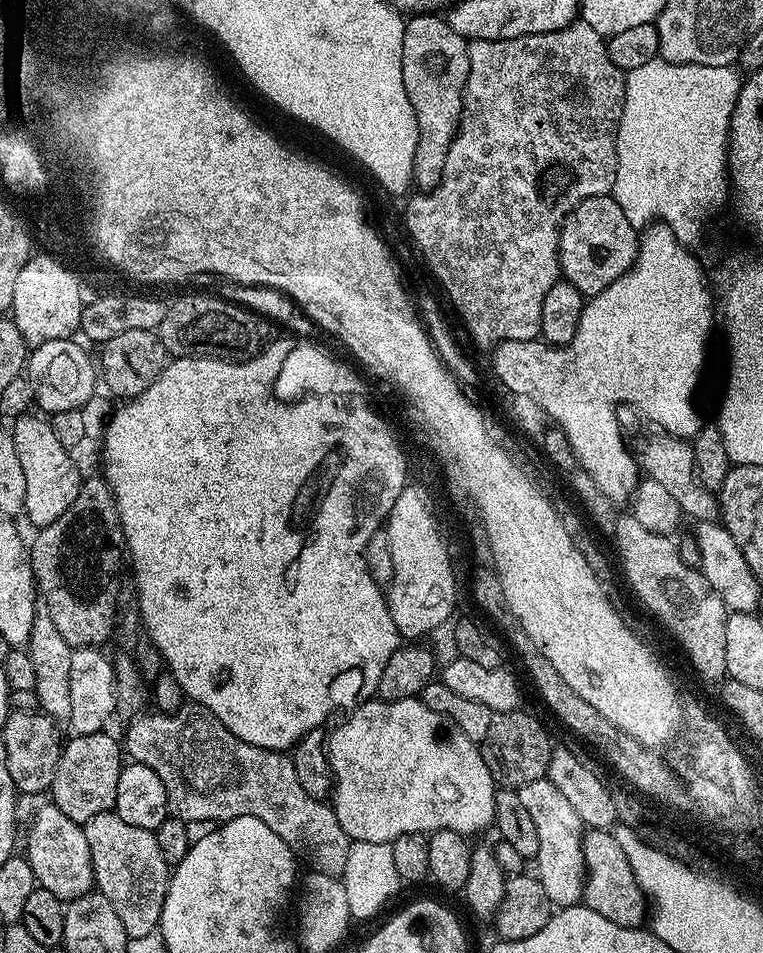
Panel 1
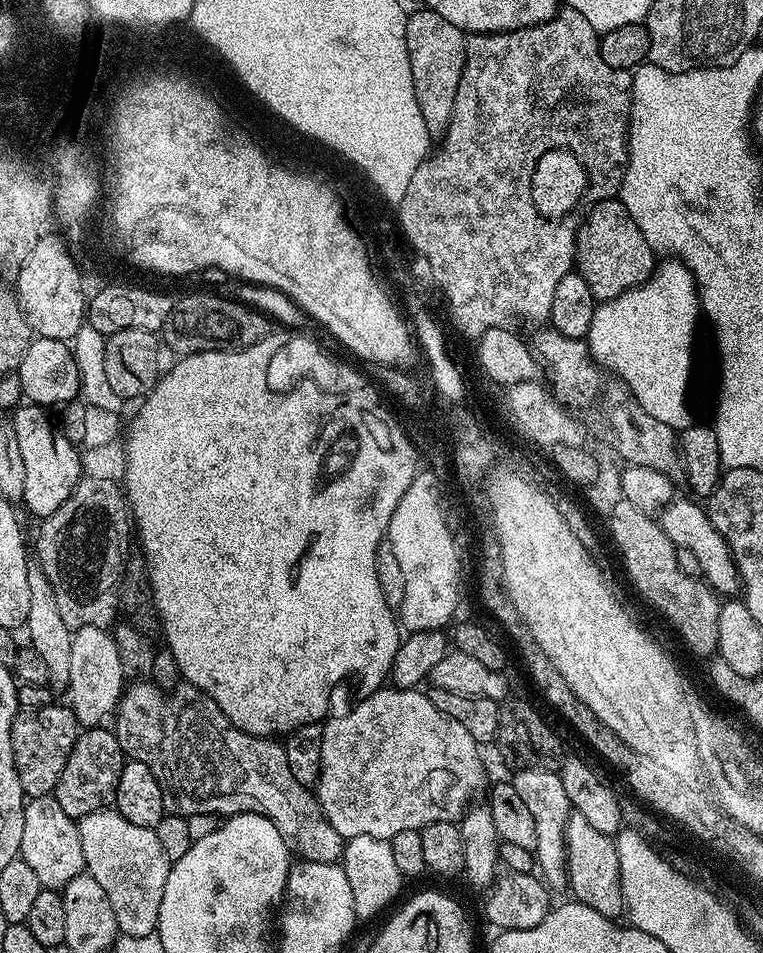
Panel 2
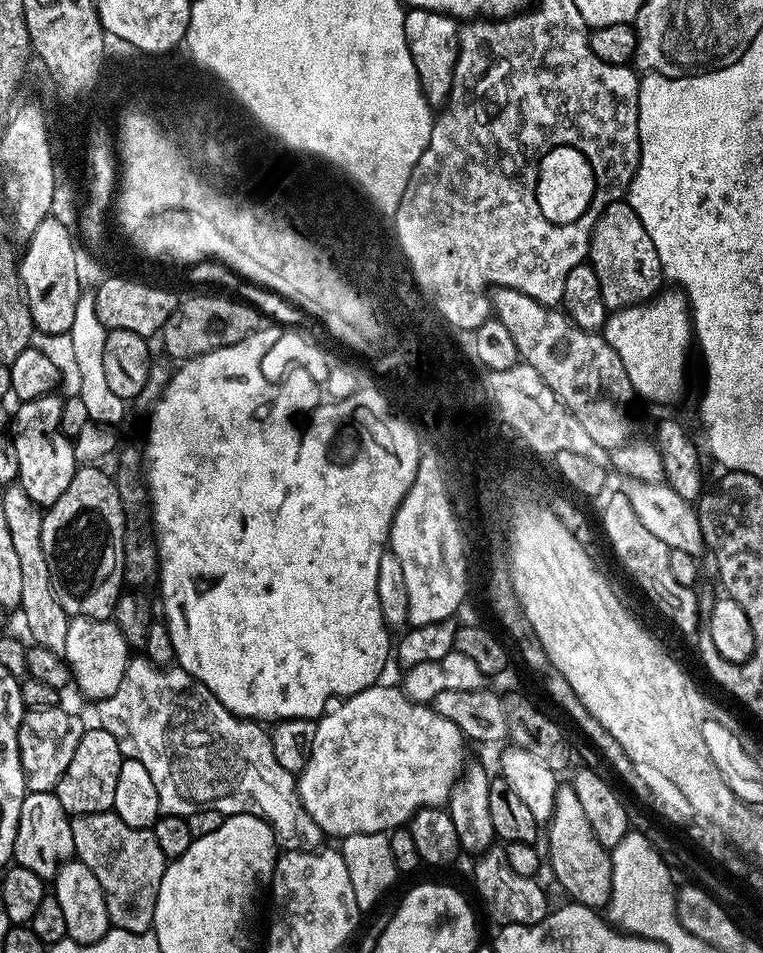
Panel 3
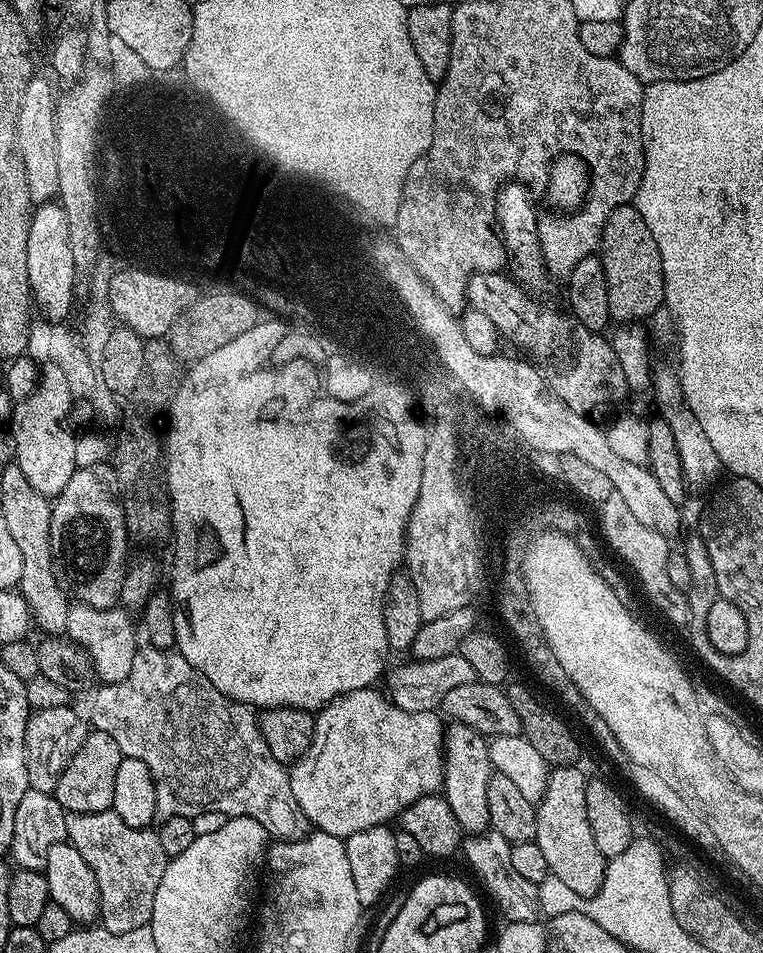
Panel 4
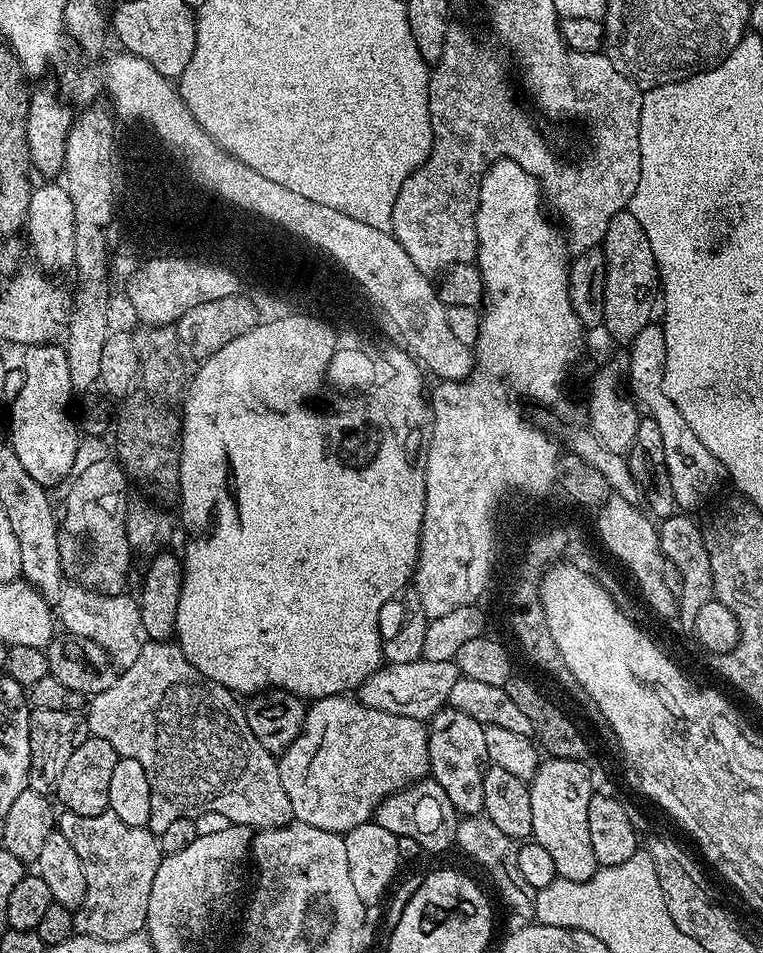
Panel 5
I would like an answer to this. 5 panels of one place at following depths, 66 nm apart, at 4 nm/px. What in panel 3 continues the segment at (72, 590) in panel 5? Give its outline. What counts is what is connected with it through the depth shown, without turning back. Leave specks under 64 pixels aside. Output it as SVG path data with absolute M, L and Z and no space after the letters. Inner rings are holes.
M73 616L68 621L66 646L62 655L72 669L72 680L80 687L81 694L89 696L92 702L99 702L110 698L110 694L118 690L130 659L128 647L128 637L120 629L120 625L111 619L95 620Z

